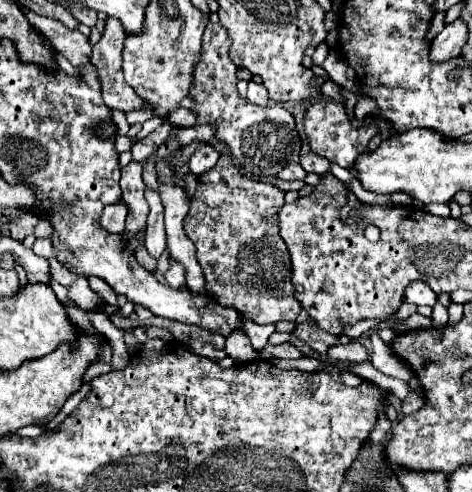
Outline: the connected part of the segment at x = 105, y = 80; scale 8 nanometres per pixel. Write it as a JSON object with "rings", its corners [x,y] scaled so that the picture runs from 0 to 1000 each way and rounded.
{"rings":[[[227,39],[222,63],[214,79],[197,91],[193,104],[193,128],[210,144],[214,165],[214,189],[218,205],[231,222],[248,222],[261,230],[307,222],[311,209],[265,169],[256,152],[256,96],[269,67],[256,55],[252,39]]]}

